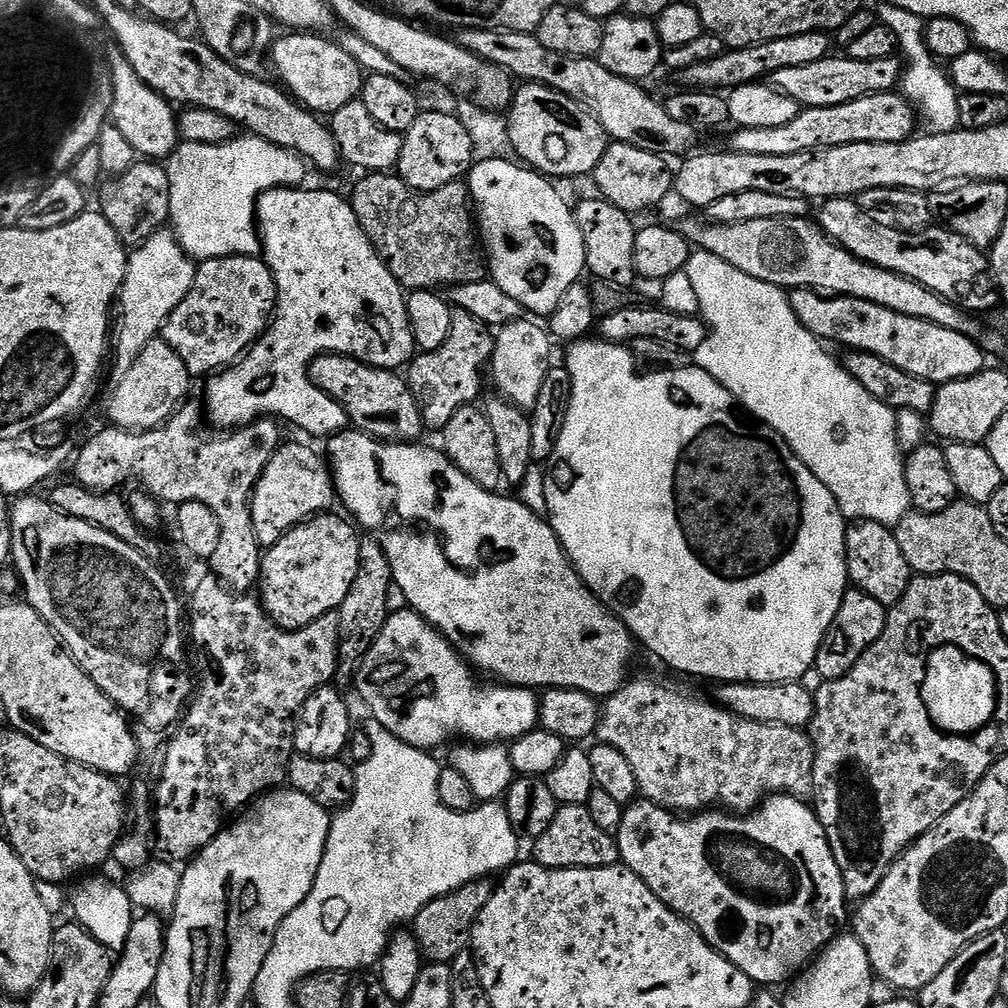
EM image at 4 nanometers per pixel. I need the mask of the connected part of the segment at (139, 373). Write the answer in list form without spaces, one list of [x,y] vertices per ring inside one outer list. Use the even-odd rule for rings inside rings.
[[[163,338],[150,341],[146,350],[138,354],[138,362],[120,380],[115,381],[116,389],[108,400],[108,416],[113,425],[127,428],[130,432],[149,432],[160,424],[165,424],[185,403],[190,377],[186,362],[174,354],[174,350]]]

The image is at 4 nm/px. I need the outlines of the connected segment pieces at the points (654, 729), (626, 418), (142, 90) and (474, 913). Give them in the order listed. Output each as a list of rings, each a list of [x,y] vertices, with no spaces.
[[[632,678],[625,683],[623,688],[619,688],[617,692],[612,693],[603,701],[602,707],[599,709],[599,724],[594,736],[599,743],[609,744],[622,754],[622,758],[626,758],[636,779],[639,795],[649,803],[656,804],[661,809],[667,809],[672,814],[697,814],[705,810],[723,810],[728,814],[747,814],[767,797],[777,794],[800,794],[803,788],[805,791],[812,771],[812,744],[801,729],[750,722],[746,718],[729,712],[727,708],[721,708],[711,699],[708,700],[703,700],[700,696],[691,696],[688,692],[679,692],[678,689],[671,688],[668,684],[659,684],[656,680]]]
[[[603,338],[592,339],[573,340],[567,345],[566,367],[572,379],[572,397],[566,414],[566,422],[562,426],[562,434],[558,438],[558,446],[554,446],[554,454],[546,462],[544,474],[546,478],[546,506],[548,507],[546,516],[559,538],[561,546],[564,547],[565,554],[575,566],[576,573],[583,578],[584,585],[605,604],[609,612],[614,613],[628,627],[628,631],[643,647],[645,644],[662,663],[669,664],[676,672],[685,672],[688,676],[705,676],[708,680],[729,684],[784,684],[788,680],[799,681],[800,676],[806,674],[806,670],[810,670],[815,665],[818,646],[822,642],[826,630],[830,630],[830,622],[834,622],[834,614],[838,614],[838,606],[842,606],[844,593],[850,587],[848,563],[846,562],[848,524],[844,515],[840,513],[838,502],[834,502],[834,494],[830,494],[828,487],[822,482],[818,482],[818,478],[814,478],[814,474],[810,474],[808,467],[792,453],[790,446],[775,430],[759,422],[754,422],[753,417],[741,407],[736,397],[730,394],[730,390],[726,390],[714,377],[706,374],[706,370],[695,366],[682,370],[666,368],[648,370],[645,371],[645,376],[639,376],[636,373],[638,361],[625,345],[612,344]]]
[[[112,40],[106,48],[113,86],[113,96],[109,101],[111,123],[118,126],[126,142],[134,147],[139,157],[154,162],[165,161],[180,144],[179,119],[173,105],[138,78],[119,43]]]
[[[491,879],[463,884],[445,896],[439,896],[430,901],[410,921],[410,932],[416,939],[421,957],[430,964],[451,965],[452,959],[460,952],[460,947],[465,947],[466,937],[471,933],[472,923],[478,918],[482,906],[491,898],[494,884]]]

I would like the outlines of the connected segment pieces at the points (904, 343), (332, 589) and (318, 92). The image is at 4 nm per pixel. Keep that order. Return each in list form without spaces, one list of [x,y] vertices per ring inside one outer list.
[[[796,290],[790,299],[798,322],[802,322],[802,326],[821,341],[833,340],[841,344],[841,349],[874,354],[890,362],[890,366],[898,366],[898,370],[906,370],[906,374],[914,374],[931,384],[939,386],[970,378],[986,367],[986,353],[977,341],[937,324],[910,318],[906,314],[894,314],[894,310],[849,296],[833,298],[819,292]]]
[[[321,514],[303,520],[263,553],[258,599],[268,617],[280,628],[305,628],[310,622],[339,610],[346,594],[350,594],[350,586],[354,586],[361,537],[356,536],[357,529],[343,515],[332,515]]]
[[[284,34],[284,36],[275,41],[270,49],[270,57],[272,56],[272,64],[276,67],[276,72],[280,75],[279,83],[299,103],[303,104],[309,112],[313,114],[333,114],[341,110],[342,106],[346,106],[352,100],[357,99],[360,95],[360,89],[364,87],[366,73],[358,62],[354,62],[354,58],[350,58],[350,54],[346,54],[346,50],[342,50],[339,43],[323,40],[324,36],[320,34]]]

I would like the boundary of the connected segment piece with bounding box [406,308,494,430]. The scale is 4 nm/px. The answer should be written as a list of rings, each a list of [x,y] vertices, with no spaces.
[[[453,308],[450,318],[450,334],[442,346],[433,352],[420,352],[407,365],[406,383],[418,410],[422,414],[425,429],[442,430],[460,408],[475,405],[481,399],[480,387],[486,384],[486,369],[489,367],[494,350],[494,332],[474,314]]]

